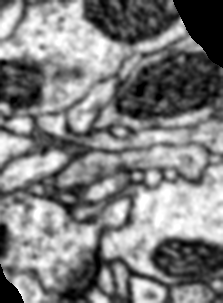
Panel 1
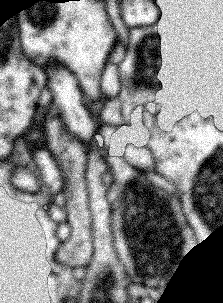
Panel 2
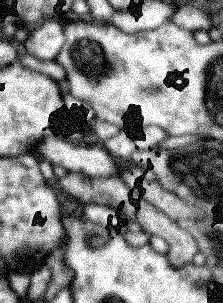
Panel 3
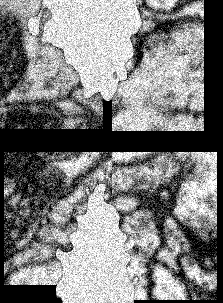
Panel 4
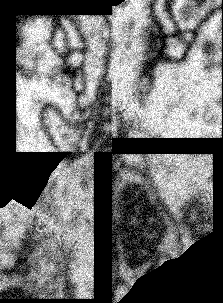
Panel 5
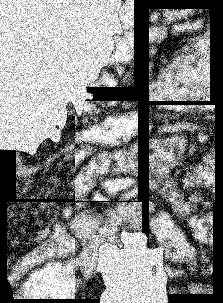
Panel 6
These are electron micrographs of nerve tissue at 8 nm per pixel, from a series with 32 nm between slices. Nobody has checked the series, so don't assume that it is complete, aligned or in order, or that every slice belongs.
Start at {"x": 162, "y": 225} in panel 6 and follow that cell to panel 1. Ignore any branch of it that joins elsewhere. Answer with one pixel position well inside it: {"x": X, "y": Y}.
{"x": 146, "y": 295}

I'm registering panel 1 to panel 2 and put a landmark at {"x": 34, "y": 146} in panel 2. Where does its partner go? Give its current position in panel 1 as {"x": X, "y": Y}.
{"x": 85, "y": 200}

